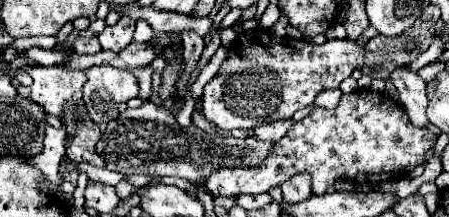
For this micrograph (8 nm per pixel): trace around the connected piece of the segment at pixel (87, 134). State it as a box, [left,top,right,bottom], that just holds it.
[18,65,104,167]

